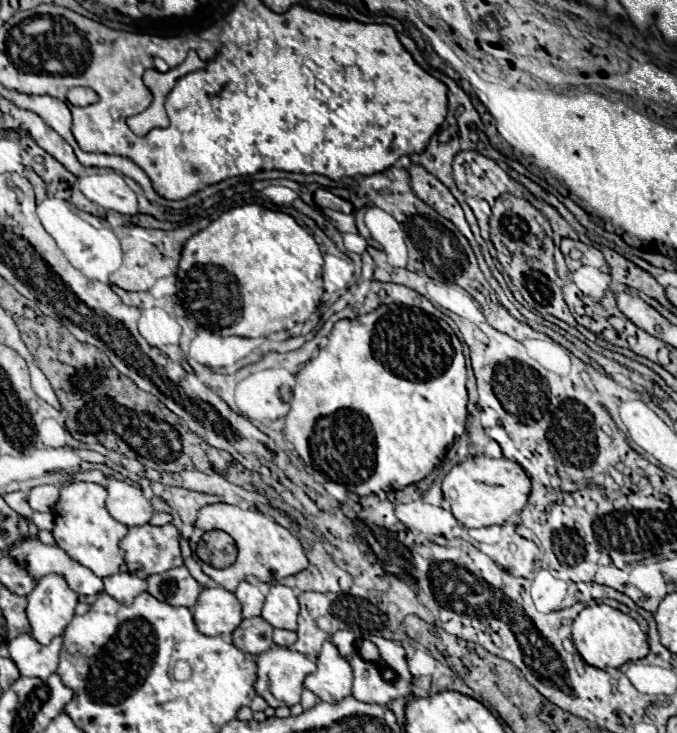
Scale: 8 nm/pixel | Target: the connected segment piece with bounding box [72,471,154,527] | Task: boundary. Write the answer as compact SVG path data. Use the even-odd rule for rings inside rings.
M88 471L88 473L76 473L72 475L76 481L92 481L102 485L108 491L108 499L106 499L106 509L110 511L110 515L128 525L144 525L150 521L150 517L154 515L150 501L142 495L142 489L130 487L124 481L114 481L104 477L100 471Z

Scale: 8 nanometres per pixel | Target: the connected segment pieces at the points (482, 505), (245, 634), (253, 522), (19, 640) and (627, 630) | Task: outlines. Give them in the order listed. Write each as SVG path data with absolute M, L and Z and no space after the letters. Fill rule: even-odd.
M478 455L464 463L458 463L444 477L442 491L444 491L444 499L450 501L452 515L464 527L478 529L478 527L502 525L510 515L520 513L530 495L530 479L518 463L506 457L490 459L490 457Z
M262 617L242 619L238 629L232 633L232 645L244 653L260 655L272 647L272 627Z
M214 503L214 505L206 505L204 509L200 509L196 523L194 523L194 533L190 537L190 547L195 553L196 543L202 537L202 533L212 531L212 529L222 529L226 531L238 545L238 559L234 565L230 565L228 569L214 569L210 565L201 562L202 571L214 579L218 585L222 585L228 591L234 591L238 587L240 581L248 581L248 583L256 583L256 581L264 581L264 583L272 583L272 581L280 581L288 575L296 575L302 569L308 567L308 559L304 555L304 549L300 545L300 541L282 525L278 525L270 515L260 513L260 511L244 511L240 507L228 505L228 503Z
M24 633L8 643L10 659L16 663L24 677L44 679L56 673L62 637L54 637L50 645L40 645L30 633Z
M604 603L590 605L580 611L580 615L574 619L572 643L578 649L578 653L582 655L582 659L598 669L620 667L628 661L636 661L636 659L646 657L650 651L648 637L646 637L646 633L642 633L638 623L630 615L616 611Z

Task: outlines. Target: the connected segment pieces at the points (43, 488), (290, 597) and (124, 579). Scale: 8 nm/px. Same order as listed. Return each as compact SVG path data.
M40 485L40 487L34 487L28 495L28 505L32 507L32 511L38 511L38 513L50 513L54 511L56 507L56 501L58 501L58 487L52 487L52 485Z
M272 585L270 593L266 595L266 603L262 609L262 617L278 629L290 629L296 631L298 623L298 599L296 593L286 585Z
M116 573L112 577L104 577L104 591L122 603L132 603L132 599L146 591L146 581L134 577L130 573Z

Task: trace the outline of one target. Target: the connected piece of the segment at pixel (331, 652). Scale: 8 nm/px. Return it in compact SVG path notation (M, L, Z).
M324 643L318 655L318 669L306 677L304 687L326 703L338 703L352 695L352 669L348 661L340 657L334 643Z

